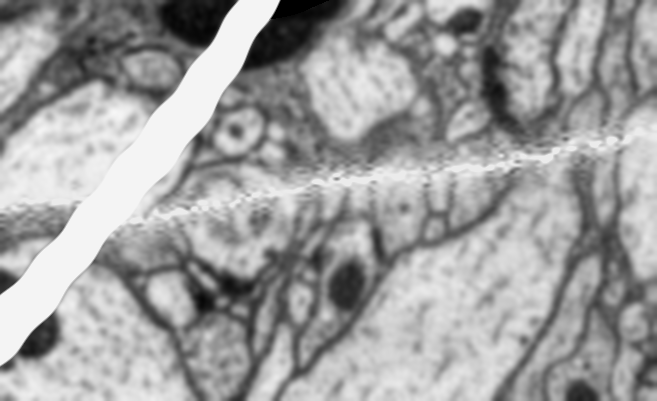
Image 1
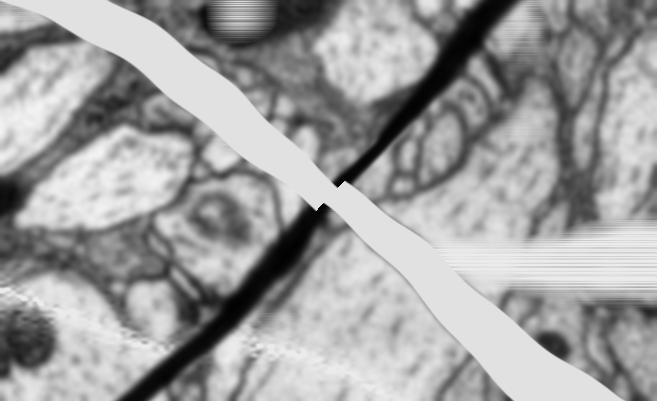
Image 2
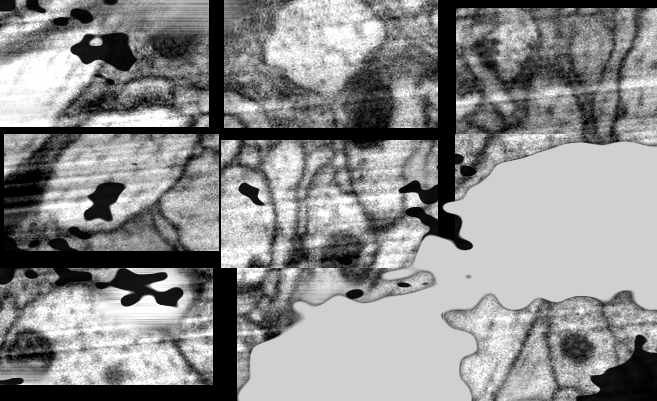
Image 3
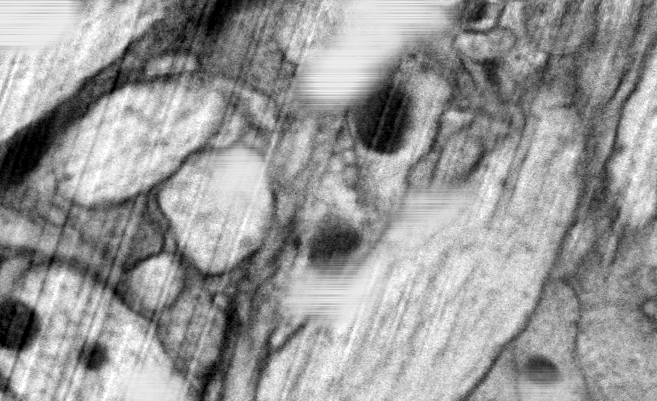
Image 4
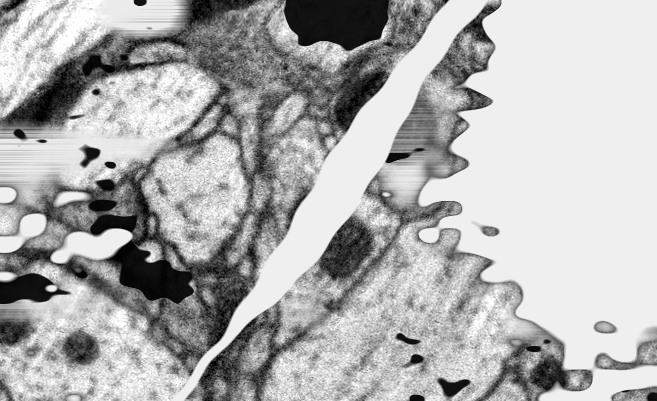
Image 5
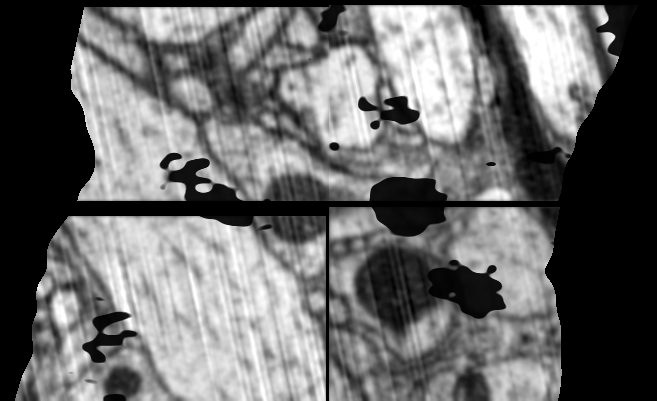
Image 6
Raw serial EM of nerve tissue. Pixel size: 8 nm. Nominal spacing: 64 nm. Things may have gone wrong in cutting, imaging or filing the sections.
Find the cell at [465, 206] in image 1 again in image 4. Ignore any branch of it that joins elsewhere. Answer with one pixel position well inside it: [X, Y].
[462, 152]

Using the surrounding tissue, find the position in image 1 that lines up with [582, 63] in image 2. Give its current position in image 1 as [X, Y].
[596, 111]

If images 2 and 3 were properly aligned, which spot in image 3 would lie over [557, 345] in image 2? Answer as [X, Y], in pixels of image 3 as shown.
[587, 349]

